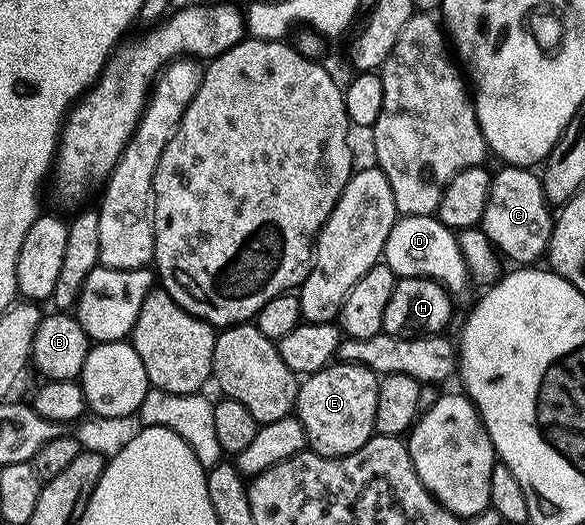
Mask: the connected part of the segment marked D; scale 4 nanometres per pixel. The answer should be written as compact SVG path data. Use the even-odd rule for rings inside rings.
M438 216L400 217L389 235L383 261L400 279L426 277L428 281L439 282L448 293L458 295L470 287L473 274L468 258L463 258L463 249L455 237L458 236L443 226Z

